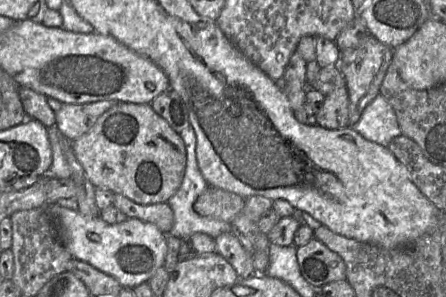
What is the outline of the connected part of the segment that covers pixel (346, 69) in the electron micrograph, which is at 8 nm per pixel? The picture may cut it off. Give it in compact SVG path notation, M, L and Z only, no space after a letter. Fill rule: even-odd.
M372 35L359 46L341 52L338 67L345 78L349 97L348 127L354 127L357 124L365 108L379 94L380 86L392 62L393 55L393 48L383 44Z

